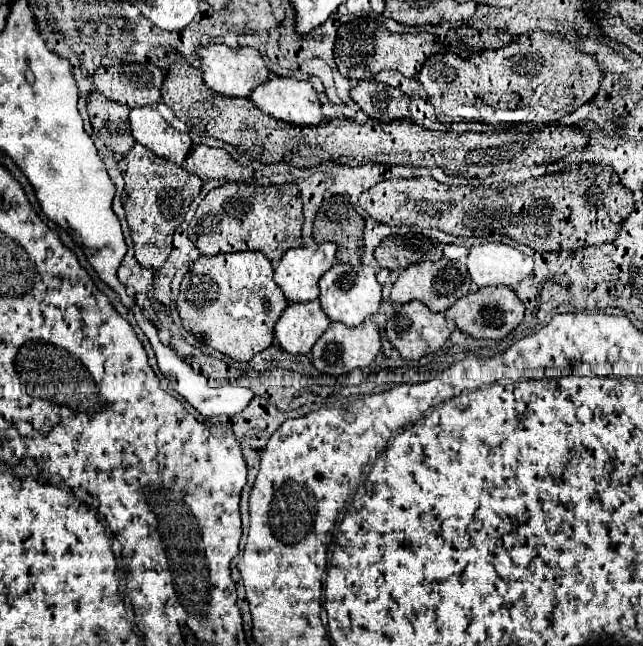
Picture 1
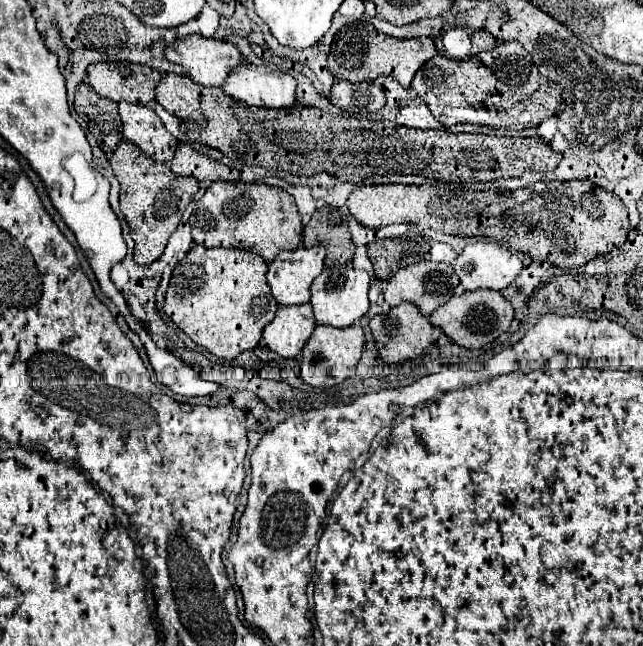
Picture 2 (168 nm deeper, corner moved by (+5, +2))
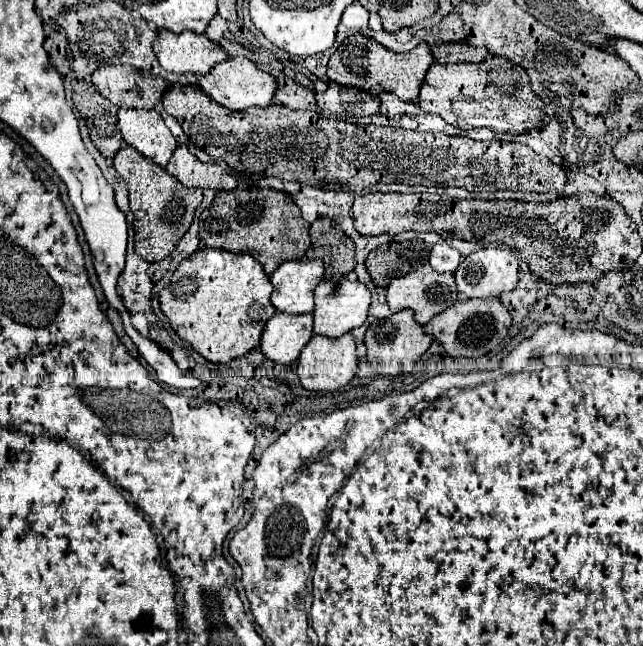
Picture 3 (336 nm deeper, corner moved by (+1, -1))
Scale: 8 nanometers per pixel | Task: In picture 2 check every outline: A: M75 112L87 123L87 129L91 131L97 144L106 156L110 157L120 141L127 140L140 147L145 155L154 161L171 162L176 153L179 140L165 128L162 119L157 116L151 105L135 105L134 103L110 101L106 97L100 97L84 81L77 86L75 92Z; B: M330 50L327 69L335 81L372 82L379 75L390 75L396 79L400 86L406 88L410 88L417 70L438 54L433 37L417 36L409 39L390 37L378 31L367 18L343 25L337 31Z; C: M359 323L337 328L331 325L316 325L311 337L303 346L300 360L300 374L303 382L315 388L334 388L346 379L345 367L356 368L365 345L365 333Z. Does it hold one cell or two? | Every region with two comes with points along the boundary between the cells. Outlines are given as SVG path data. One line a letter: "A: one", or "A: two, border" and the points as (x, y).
A: two, border (118, 103), (118, 114), (122, 124), (122, 137), (124, 139)
B: one
C: one

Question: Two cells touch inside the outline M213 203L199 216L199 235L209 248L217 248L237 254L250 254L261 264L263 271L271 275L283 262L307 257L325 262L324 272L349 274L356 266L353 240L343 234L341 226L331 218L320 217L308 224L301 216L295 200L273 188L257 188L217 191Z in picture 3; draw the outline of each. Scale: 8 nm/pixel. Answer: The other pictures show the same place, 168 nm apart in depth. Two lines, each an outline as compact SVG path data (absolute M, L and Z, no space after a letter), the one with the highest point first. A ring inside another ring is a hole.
M257 188L217 191L213 203L199 216L199 235L209 248L217 248L237 254L250 254L261 264L263 271L271 275L283 262L306 257L311 246L310 224L301 216L295 200L273 188Z
M320 217L310 224L311 246L306 257L325 262L324 272L349 274L356 266L353 240L343 234L341 226L331 218Z

